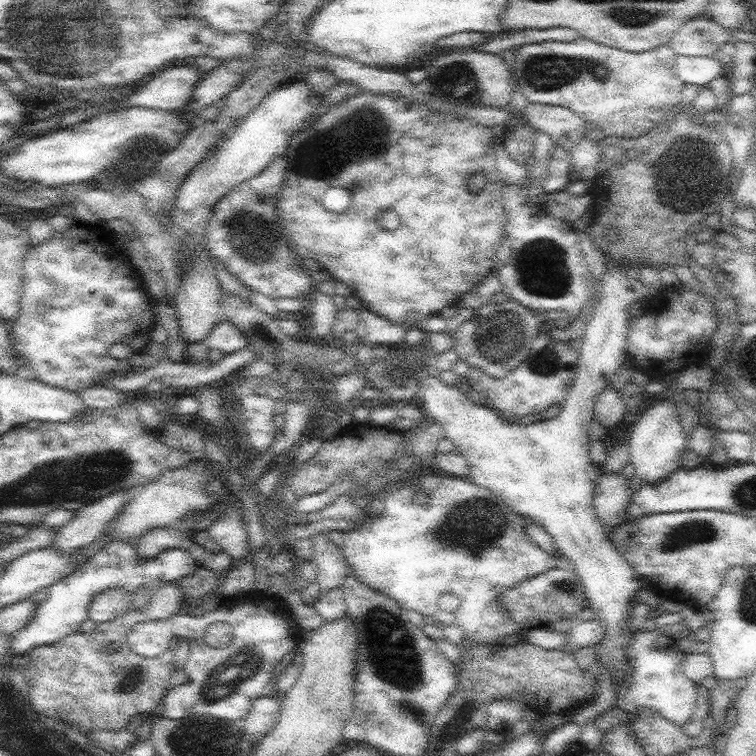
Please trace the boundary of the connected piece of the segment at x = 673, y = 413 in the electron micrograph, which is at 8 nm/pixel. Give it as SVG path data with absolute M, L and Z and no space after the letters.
M660 400L650 408L643 408L630 432L629 453L636 476L644 483L658 484L682 466L685 450L689 447L688 438L682 430L677 404L672 400Z

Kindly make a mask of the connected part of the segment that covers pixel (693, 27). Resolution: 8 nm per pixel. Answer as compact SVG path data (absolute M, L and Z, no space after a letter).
M700 16L686 22L671 39L670 45L677 56L714 56L717 50L722 50L733 40L733 31L726 29L714 20L704 19Z

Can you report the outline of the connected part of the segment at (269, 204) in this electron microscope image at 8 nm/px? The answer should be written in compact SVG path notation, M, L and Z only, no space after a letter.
M281 156L258 176L242 182L223 196L211 210L212 216L206 225L207 247L224 268L252 290L274 300L301 298L308 303L317 284L310 271L300 264L299 256L294 256L289 240L284 238L277 209L277 195L285 176L286 157Z

